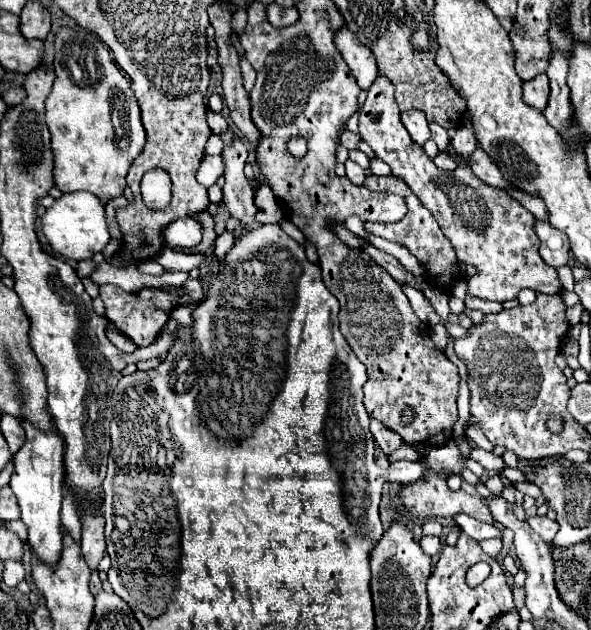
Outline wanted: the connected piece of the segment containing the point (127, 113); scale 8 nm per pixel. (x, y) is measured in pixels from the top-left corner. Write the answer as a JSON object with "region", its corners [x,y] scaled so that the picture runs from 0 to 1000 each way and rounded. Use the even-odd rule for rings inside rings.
{"region":[[[102,46],[95,56],[95,87],[91,87],[91,113],[95,129],[91,141],[78,157],[78,198],[85,205],[85,237],[91,246],[91,297],[105,306],[125,303],[152,303],[173,322],[183,322],[193,313],[203,313],[213,300],[213,275],[223,262],[227,249],[237,243],[237,233],[247,224],[247,211],[237,192],[237,173],[220,141],[217,119],[196,103],[190,81],[149,49],[118,49]],[[196,160],[210,160],[200,176],[200,192],[193,195]]]}

